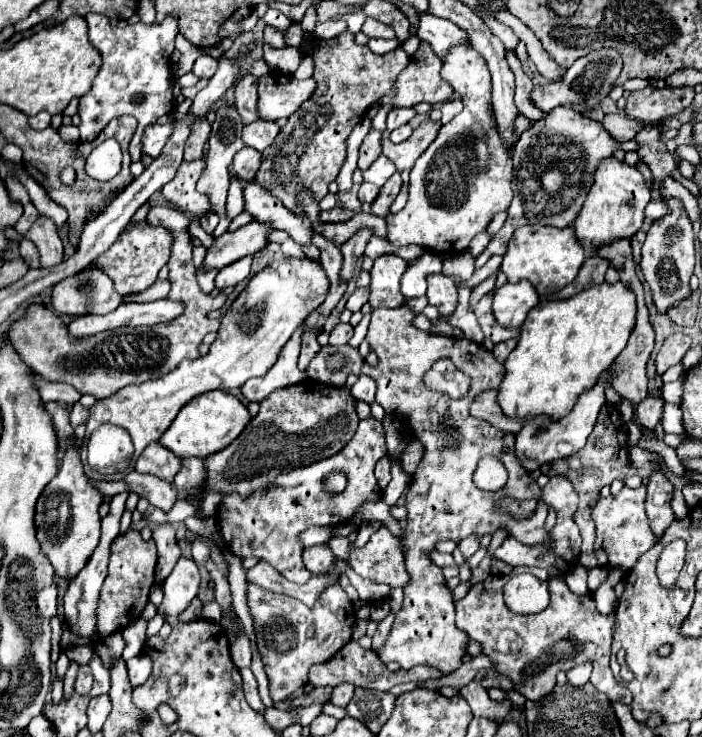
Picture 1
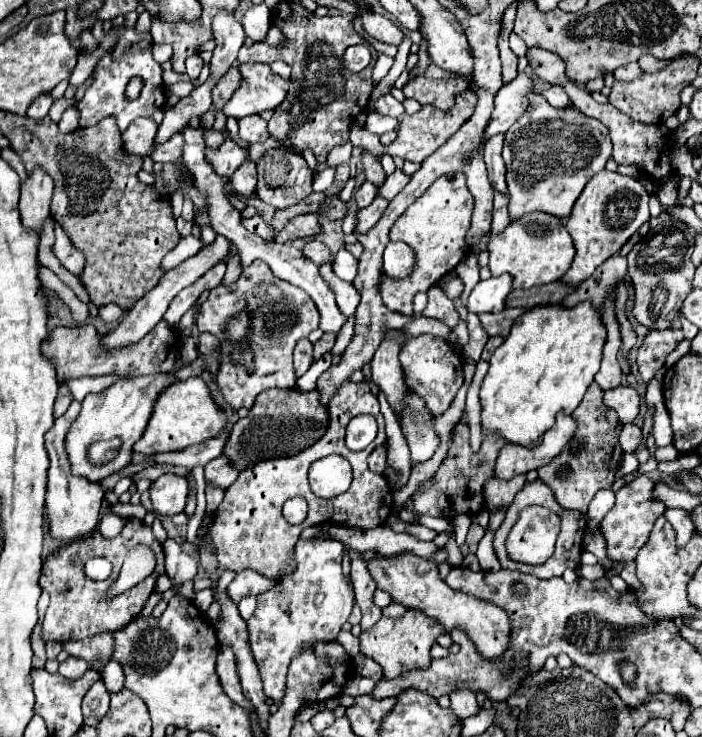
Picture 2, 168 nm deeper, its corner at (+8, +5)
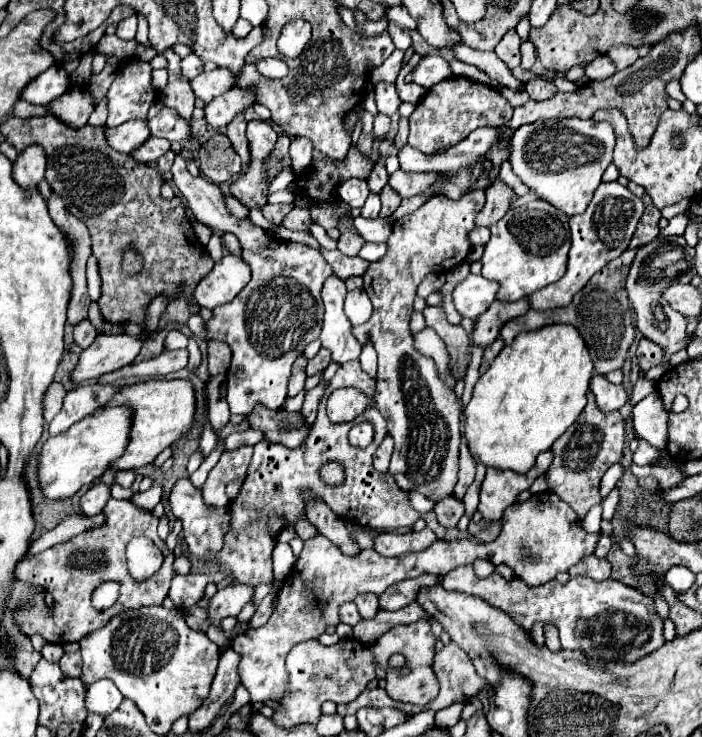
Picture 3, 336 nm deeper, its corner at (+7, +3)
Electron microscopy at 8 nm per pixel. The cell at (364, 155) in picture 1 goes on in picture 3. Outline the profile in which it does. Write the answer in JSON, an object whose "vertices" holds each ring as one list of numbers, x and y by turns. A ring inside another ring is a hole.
{"vertices":[[389,184,383,188,383,192,381,192,379,196,381,196,381,202,383,202,379,216,381,216,381,218,387,218,387,216,391,216,391,214,397,210,397,206,401,204,401,198,391,190]]}

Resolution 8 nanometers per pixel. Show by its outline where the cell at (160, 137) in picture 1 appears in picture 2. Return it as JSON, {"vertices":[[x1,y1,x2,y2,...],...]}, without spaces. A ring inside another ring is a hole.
{"vertices":[[136,118,124,132,122,132,122,144,128,154,136,156,148,156,150,148,154,146,158,124,152,118]]}

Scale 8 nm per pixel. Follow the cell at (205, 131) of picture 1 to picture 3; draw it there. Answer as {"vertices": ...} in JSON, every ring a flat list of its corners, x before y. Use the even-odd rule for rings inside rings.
{"vertices":[[149,138,149,140,147,140,141,148,137,148,131,156,133,156,135,160,139,160,139,162,149,164,149,162,155,162,157,158,161,158,169,148,171,148,171,142,167,142,167,140,163,140,163,138]]}

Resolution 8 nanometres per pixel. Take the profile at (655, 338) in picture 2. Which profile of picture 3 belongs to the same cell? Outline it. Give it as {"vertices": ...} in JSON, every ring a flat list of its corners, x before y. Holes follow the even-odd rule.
{"vertices":[[641,338,639,348,637,348,637,362,639,362,639,366,641,366,643,372,647,372,653,366,663,364,663,348,659,348,651,340,643,340]]}

